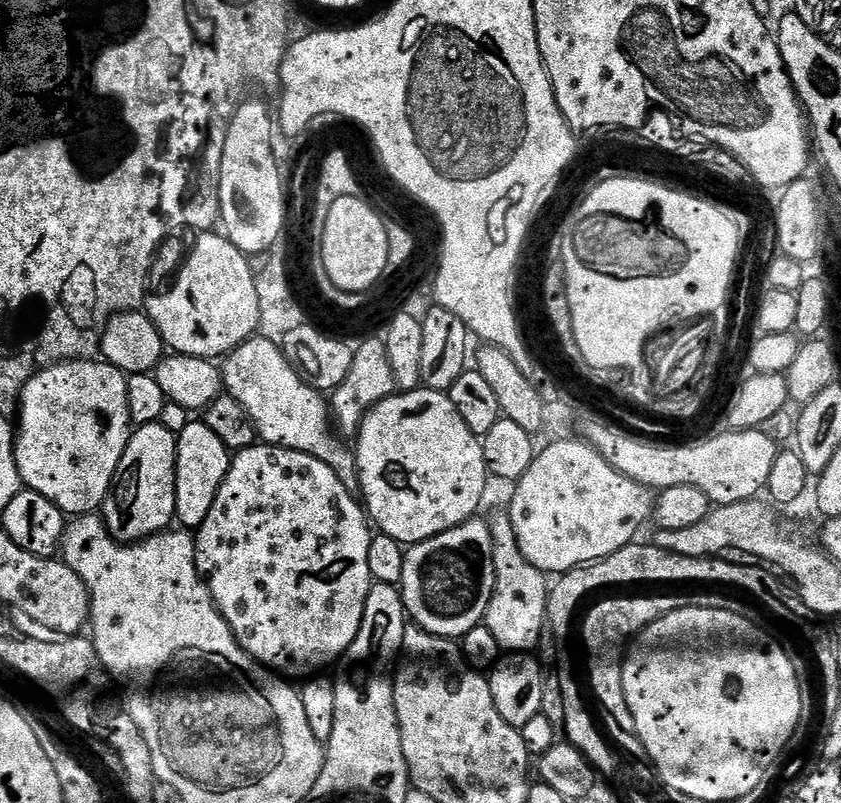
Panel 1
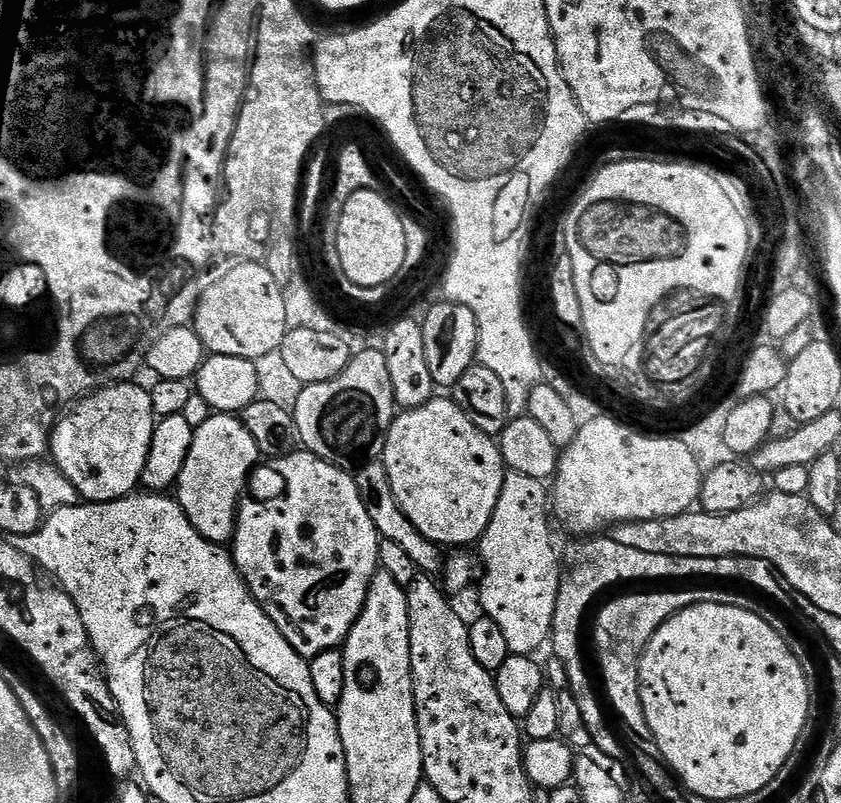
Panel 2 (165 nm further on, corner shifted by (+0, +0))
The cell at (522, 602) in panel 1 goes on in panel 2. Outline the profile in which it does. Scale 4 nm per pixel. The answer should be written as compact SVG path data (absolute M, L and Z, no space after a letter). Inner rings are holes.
M511 470L504 473L504 485L502 486L502 494L498 494L498 506L494 506L494 514L490 518L490 526L486 526L486 530L480 535L478 541L478 555L482 561L482 575L478 581L478 589L480 588L480 604L483 615L489 616L494 622L498 622L498 626L502 629L502 634L506 637L506 646L509 653L514 656L532 656L540 647L549 643L552 635L552 623L554 622L554 610L558 602L558 590L560 589L560 573L562 571L562 560L556 556L556 548L552 545L552 528L548 525L548 516L550 520L550 488L547 483L538 478L530 478L525 475Z

